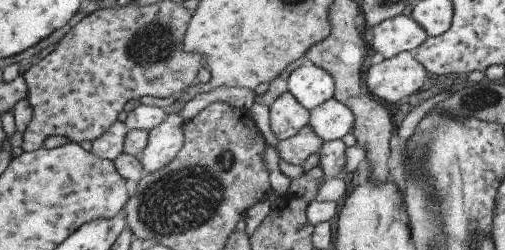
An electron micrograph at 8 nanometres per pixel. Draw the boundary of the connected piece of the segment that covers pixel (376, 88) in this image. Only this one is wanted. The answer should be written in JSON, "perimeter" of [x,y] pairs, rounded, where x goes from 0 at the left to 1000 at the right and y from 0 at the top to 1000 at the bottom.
{"perimeter":[[[796,204],[733,260],[721,296],[721,336],[741,392],[780,416],[804,384],[824,380],[840,336],[842,284],[810,204]]]}

